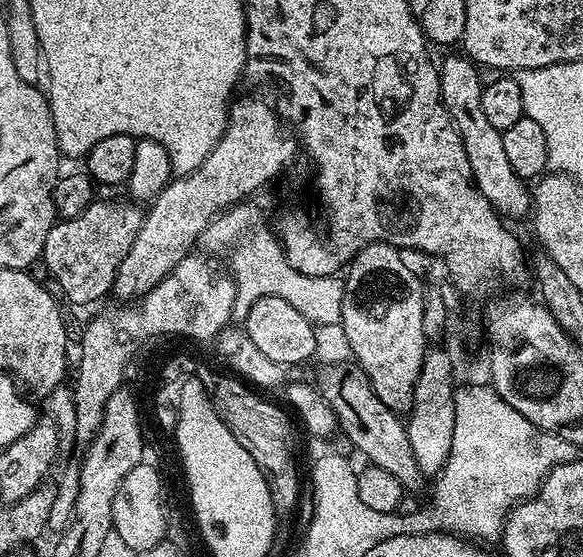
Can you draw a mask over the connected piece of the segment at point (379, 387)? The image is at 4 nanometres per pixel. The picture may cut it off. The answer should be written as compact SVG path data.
M384 241L363 245L344 273L345 289L340 322L340 329L354 352L353 360L365 371L376 395L380 395L385 405L395 411L409 410L421 363L428 350L428 331L424 327L424 307L428 293L422 290L421 279L402 262L401 256L403 254L395 246L387 245Z

